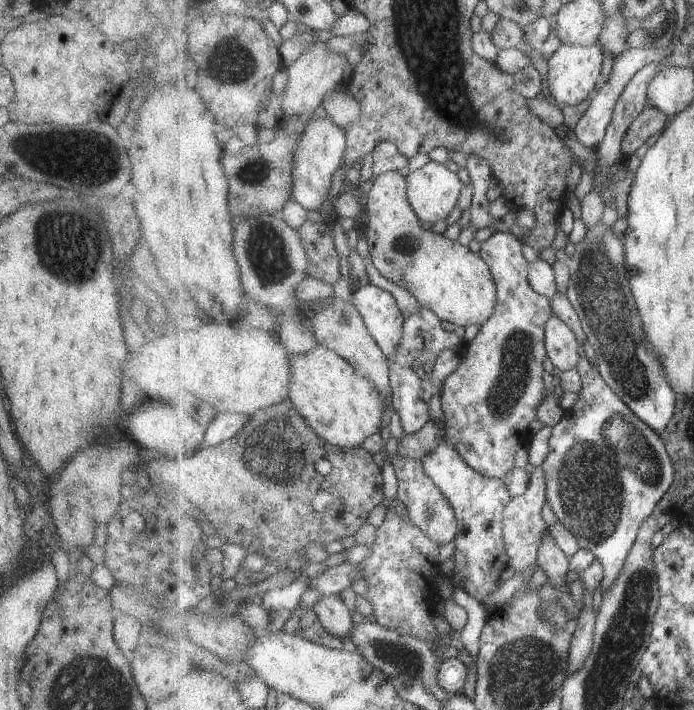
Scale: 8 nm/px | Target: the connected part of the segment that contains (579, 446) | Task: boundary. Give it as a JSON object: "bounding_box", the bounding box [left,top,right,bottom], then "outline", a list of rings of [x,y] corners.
{"bounding_box":[542,358,675,597],"outline":[[[587,358],[581,359],[577,368],[583,374],[584,390],[578,396],[575,406],[565,416],[562,416],[560,422],[553,427],[552,436],[549,440],[549,452],[547,452],[547,458],[545,458],[542,468],[546,478],[546,500],[551,506],[552,511],[558,520],[578,537],[579,545],[590,551],[603,564],[605,574],[603,574],[603,580],[601,580],[601,594],[604,597],[609,594],[609,590],[617,582],[619,574],[622,574],[625,562],[627,562],[631,549],[635,546],[638,539],[638,532],[642,524],[650,518],[659,501],[667,494],[667,490],[674,483],[675,467],[663,437],[644,420],[641,420],[639,415],[614,392],[613,388],[601,376],[599,368],[595,368],[591,364],[591,360],[587,360]]]}

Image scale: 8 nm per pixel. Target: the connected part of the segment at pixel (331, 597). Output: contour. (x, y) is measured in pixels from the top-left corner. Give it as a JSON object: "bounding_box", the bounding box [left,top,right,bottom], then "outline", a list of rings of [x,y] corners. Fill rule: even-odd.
{"bounding_box":[314,594,355,640],"outline":[[[325,594],[314,604],[319,622],[335,639],[351,640],[351,630],[355,628],[353,612],[345,606],[341,594]]]}

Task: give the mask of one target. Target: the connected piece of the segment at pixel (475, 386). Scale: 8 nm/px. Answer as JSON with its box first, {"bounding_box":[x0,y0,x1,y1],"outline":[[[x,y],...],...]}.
{"bounding_box":[442,231,552,479],"outline":[[[498,231],[485,242],[481,242],[481,250],[479,250],[479,256],[483,258],[490,265],[492,272],[494,273],[495,288],[497,288],[497,306],[495,306],[494,314],[491,319],[483,324],[479,328],[479,332],[475,338],[462,349],[463,362],[460,368],[449,376],[449,379],[445,383],[445,389],[442,392],[442,411],[445,414],[445,420],[447,424],[447,442],[451,446],[455,446],[459,450],[459,454],[463,456],[463,460],[471,466],[474,470],[477,470],[483,476],[493,479],[504,479],[510,470],[515,467],[515,454],[517,450],[527,444],[529,439],[529,428],[531,428],[531,422],[537,419],[537,408],[539,404],[543,402],[545,398],[545,380],[543,380],[543,362],[548,357],[548,351],[546,348],[546,323],[551,316],[552,302],[544,295],[538,294],[532,287],[529,281],[530,276],[530,264],[529,260],[525,258],[523,254],[522,239],[515,238],[511,232]]]}

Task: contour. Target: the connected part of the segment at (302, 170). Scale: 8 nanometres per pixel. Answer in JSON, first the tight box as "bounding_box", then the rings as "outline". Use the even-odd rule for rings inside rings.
{"bounding_box":[292,106,348,212],"outline":[[[323,106],[313,115],[315,115],[315,118],[307,124],[307,128],[303,132],[303,138],[299,140],[297,166],[295,166],[295,172],[293,172],[292,199],[299,202],[307,210],[320,212],[323,202],[326,200],[333,202],[333,199],[328,199],[327,196],[331,192],[331,182],[333,182],[335,172],[342,168],[344,163],[348,138],[345,129],[331,120]]]}

